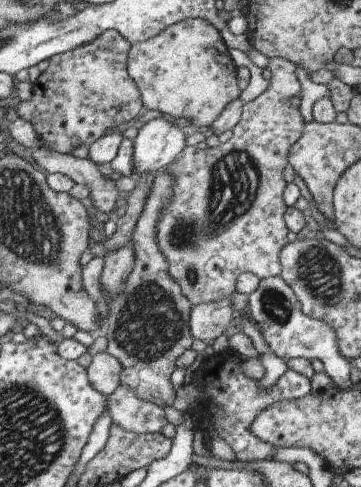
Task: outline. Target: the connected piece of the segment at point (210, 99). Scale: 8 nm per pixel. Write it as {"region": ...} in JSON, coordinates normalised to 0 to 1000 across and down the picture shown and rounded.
{"region":[[[507,39],[452,60],[452,68],[440,68],[424,80],[363,88],[349,142],[385,183],[404,226],[435,226],[490,244],[524,244],[529,259],[515,265],[537,271],[576,265],[629,216],[640,216],[651,203],[665,203],[668,185],[654,158],[659,131],[645,125],[643,109],[645,105],[623,92],[612,68],[579,43]]]}

